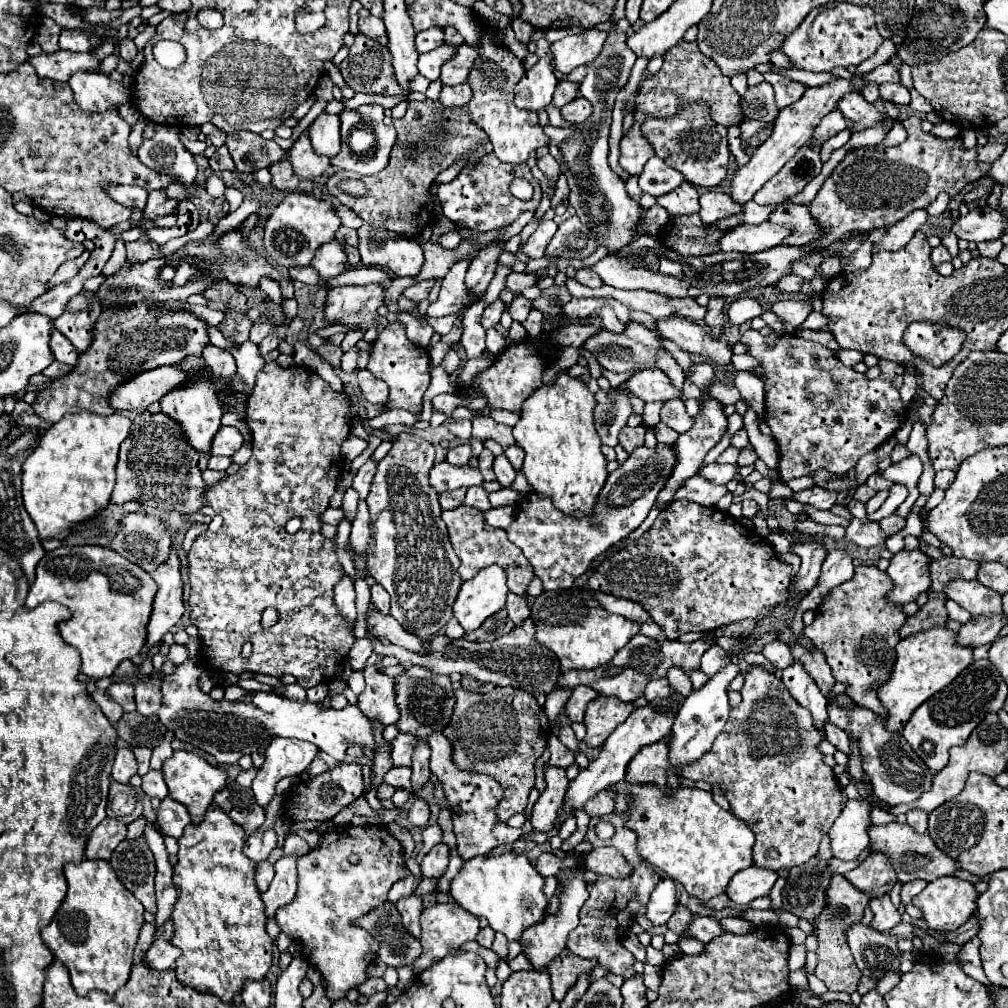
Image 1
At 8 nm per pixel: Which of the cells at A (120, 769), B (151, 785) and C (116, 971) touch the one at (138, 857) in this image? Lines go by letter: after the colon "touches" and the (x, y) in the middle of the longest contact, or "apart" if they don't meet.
A: apart
B: apart
C: touches (125, 886)

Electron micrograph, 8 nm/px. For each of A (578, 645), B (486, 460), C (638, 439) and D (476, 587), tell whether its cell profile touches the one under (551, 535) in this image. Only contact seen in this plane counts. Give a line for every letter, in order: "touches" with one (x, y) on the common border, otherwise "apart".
A: touches (558, 589)
B: apart
C: touches (636, 448)
D: apart

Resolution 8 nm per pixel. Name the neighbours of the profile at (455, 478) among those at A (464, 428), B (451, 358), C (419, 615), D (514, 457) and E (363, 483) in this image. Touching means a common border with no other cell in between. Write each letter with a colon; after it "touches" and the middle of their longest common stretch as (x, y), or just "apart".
A: apart
B: apart
C: touches (428, 479)
D: apart
E: apart

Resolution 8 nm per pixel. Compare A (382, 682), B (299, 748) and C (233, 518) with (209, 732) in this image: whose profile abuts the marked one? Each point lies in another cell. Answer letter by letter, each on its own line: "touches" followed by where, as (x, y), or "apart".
A: touches (363, 712)
B: touches (294, 738)
C: touches (201, 664)

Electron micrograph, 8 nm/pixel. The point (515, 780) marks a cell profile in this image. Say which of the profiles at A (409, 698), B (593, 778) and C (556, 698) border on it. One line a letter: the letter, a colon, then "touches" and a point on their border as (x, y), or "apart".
A: touches (452, 711)
B: apart
C: touches (546, 714)

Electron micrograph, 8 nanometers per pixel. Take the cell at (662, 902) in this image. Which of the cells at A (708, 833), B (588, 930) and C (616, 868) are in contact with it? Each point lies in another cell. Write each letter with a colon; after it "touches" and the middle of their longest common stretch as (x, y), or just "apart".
A: touches (673, 879)
B: touches (650, 896)
C: apart

